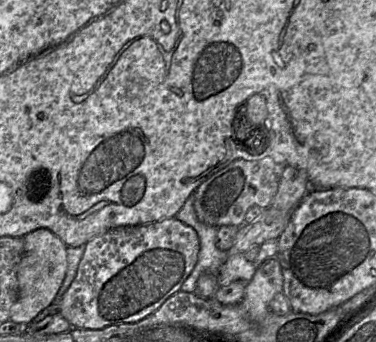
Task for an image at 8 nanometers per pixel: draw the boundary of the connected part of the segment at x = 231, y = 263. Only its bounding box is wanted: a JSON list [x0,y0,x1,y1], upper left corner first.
[175,194,257,293]

